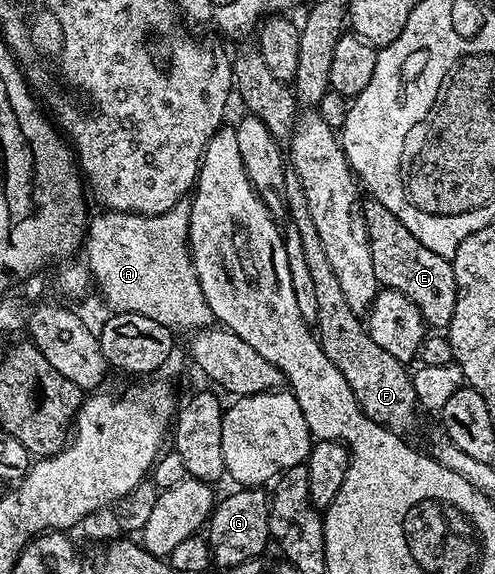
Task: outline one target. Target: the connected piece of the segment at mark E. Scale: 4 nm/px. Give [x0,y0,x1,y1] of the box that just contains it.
[360,200,456,327]

